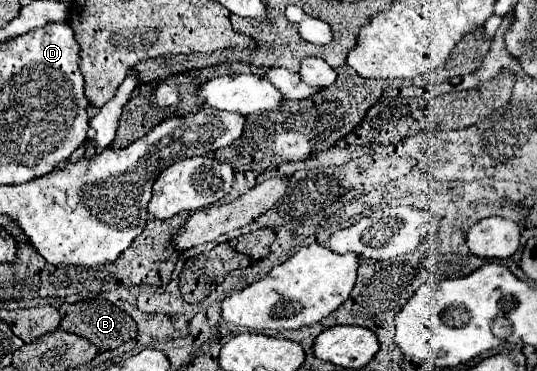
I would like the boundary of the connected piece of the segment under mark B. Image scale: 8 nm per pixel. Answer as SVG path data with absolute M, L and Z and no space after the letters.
M104 298L82 300L76 304L62 304L60 316L62 316L62 322L60 322L62 330L88 338L98 350L112 350L134 338L134 322L132 322L134 316L126 308L118 306L116 302L108 302Z

